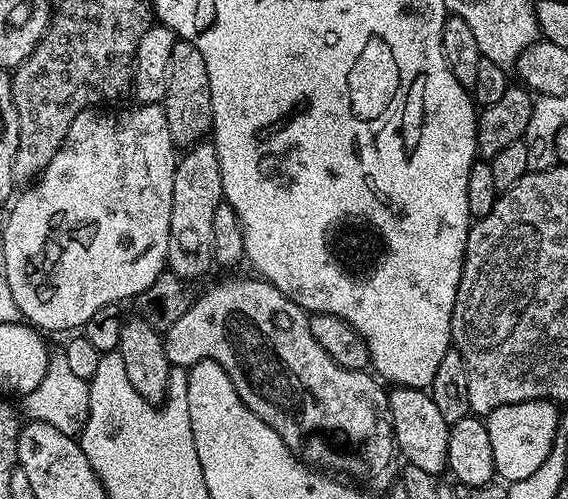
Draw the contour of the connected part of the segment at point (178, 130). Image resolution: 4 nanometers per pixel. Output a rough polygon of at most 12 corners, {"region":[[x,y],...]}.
{"region":[[175,40],[164,108],[179,150],[211,136],[208,63]]}

